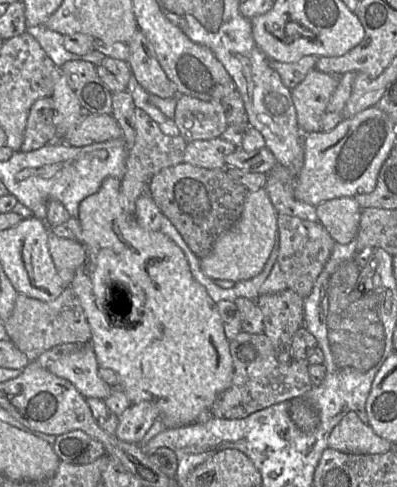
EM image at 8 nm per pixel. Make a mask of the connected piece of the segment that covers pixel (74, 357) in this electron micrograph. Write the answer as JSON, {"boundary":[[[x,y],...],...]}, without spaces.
{"boundary":[[[90,343],[50,363],[46,369],[71,382],[86,399],[105,400],[113,389],[98,375],[99,365]]]}

